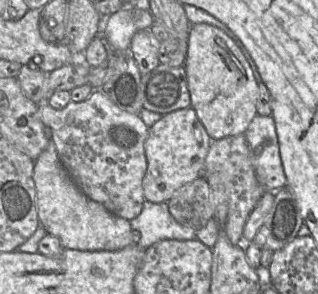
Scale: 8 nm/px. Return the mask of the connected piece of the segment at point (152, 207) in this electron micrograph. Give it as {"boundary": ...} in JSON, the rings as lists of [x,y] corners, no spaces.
{"boundary":[[[145,200],[142,212],[130,220],[132,229],[141,234],[139,247],[146,249],[164,239],[193,240],[195,230],[179,224],[171,215],[168,202],[152,203]]]}

